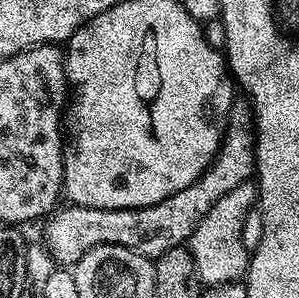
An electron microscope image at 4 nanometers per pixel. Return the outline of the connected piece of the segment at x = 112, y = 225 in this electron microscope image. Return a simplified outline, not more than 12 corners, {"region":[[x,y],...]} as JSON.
{"region":[[235,98],[222,148],[192,185],[147,207],[73,205],[44,246],[73,265],[96,245],[181,247],[256,175],[254,108]]}

